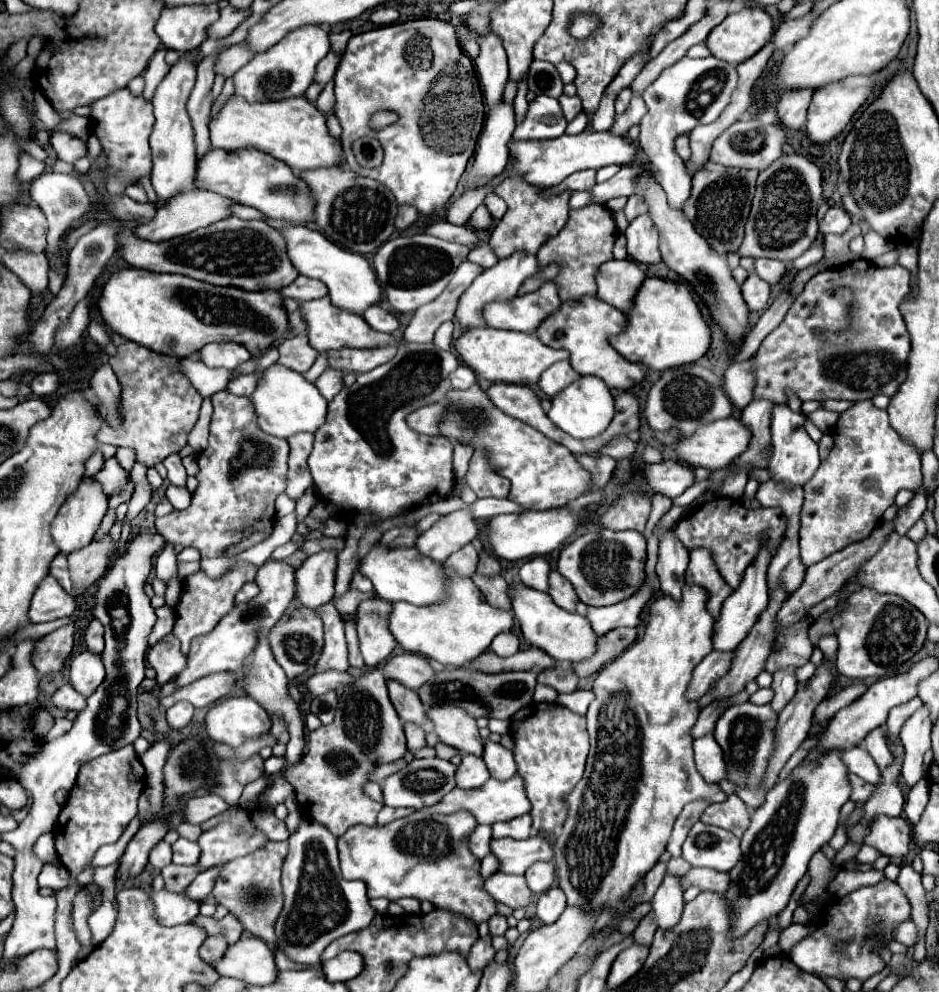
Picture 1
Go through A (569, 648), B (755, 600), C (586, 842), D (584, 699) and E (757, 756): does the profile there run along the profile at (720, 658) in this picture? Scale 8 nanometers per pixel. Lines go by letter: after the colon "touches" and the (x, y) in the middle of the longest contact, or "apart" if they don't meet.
A: apart
B: touches (723, 650)
C: touches (691, 678)
D: apart
E: apart

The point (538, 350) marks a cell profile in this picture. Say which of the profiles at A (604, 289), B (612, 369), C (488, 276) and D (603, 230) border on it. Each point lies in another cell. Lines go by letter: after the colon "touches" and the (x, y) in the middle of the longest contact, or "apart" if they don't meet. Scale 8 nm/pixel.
A: apart
B: touches (551, 347)
C: touches (474, 326)
D: apart

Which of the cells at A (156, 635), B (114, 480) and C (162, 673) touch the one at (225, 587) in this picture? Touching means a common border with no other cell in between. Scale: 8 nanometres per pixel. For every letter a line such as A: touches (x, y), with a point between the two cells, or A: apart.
A: touches (173, 622)
B: apart
C: touches (178, 643)

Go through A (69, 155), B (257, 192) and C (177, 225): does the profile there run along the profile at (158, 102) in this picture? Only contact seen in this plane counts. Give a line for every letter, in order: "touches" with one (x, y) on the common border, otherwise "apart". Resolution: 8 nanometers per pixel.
A: apart
B: touches (195, 174)
C: touches (180, 193)

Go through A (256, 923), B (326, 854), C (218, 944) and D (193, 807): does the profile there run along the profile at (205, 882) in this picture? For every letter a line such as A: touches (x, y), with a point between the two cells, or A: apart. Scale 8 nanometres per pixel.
A: touches (215, 881)
B: apart
C: apart
D: apart

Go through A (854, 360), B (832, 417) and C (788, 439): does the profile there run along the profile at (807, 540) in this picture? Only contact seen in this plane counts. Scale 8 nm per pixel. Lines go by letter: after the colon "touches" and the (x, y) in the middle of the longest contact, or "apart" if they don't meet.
A: touches (862, 399)
B: touches (835, 422)
C: touches (813, 475)

